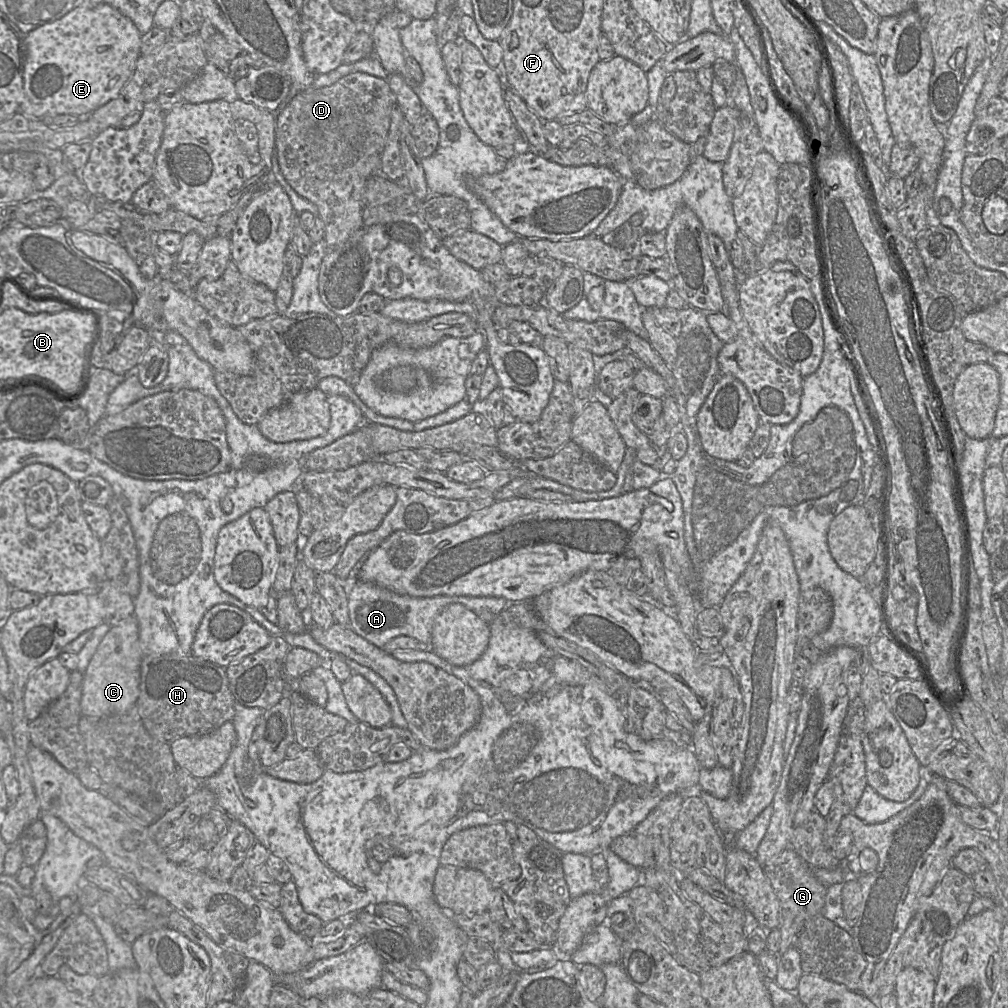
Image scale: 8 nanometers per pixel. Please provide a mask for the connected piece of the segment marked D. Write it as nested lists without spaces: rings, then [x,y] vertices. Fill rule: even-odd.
[[[362,72],[348,74],[331,86],[326,86],[319,89],[306,89],[299,92],[278,112],[275,113],[275,151],[277,154],[278,164],[281,173],[287,183],[295,190],[295,192],[313,203],[318,211],[321,220],[324,223],[324,240],[327,246],[327,252],[335,250],[338,246],[344,244],[349,237],[363,227],[363,212],[365,203],[363,202],[363,187],[366,179],[373,173],[379,171],[379,156],[381,156],[385,141],[387,138],[390,115],[392,108],[396,104],[396,97],[392,92],[388,81],[375,76],[368,75]]]

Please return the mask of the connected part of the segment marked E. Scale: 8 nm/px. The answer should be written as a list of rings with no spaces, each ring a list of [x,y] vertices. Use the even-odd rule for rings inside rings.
[[[108,4],[77,7],[62,18],[30,31],[25,36],[26,62],[19,111],[31,119],[59,114],[86,117],[117,98],[134,73],[141,55],[141,37],[131,19]]]

